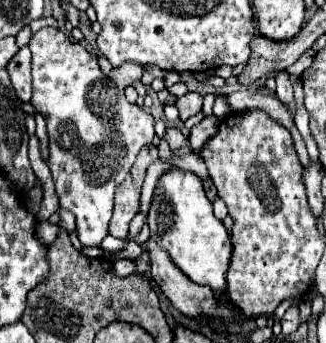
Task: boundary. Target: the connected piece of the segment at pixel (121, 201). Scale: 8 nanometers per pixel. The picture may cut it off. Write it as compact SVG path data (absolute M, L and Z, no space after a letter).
M155 145L147 147L147 151L145 149L139 151L131 173L123 181L123 185L119 185L119 189L115 193L115 209L113 209L113 217L109 223L109 235L117 237L117 239L127 239L129 223L139 213L139 205L141 205L139 199L141 199L145 171L157 157L159 157L159 153L157 153Z

